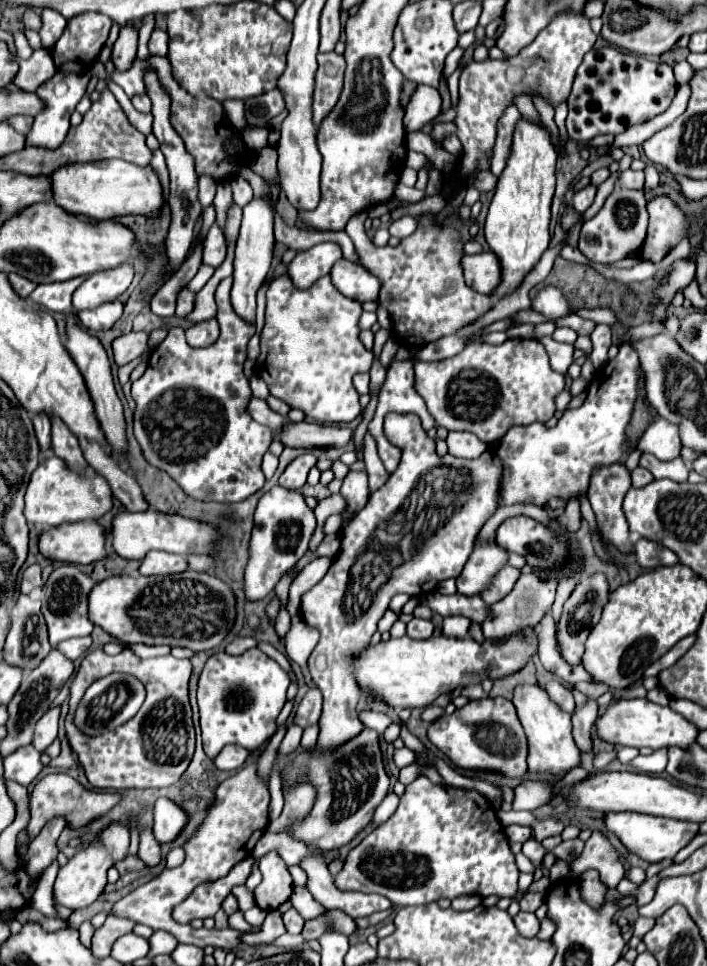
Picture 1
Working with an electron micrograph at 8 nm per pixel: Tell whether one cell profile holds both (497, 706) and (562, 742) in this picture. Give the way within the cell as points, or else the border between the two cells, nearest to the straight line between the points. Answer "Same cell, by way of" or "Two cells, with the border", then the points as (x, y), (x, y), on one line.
Two cells, with the border (512, 700), (512, 703), (516, 706), (520, 723), (522, 723), (528, 738), (527, 762), (529, 771)

